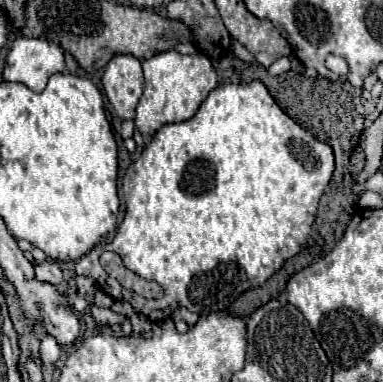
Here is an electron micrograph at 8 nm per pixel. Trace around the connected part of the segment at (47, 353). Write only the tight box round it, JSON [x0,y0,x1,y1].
[39,336,61,364]

